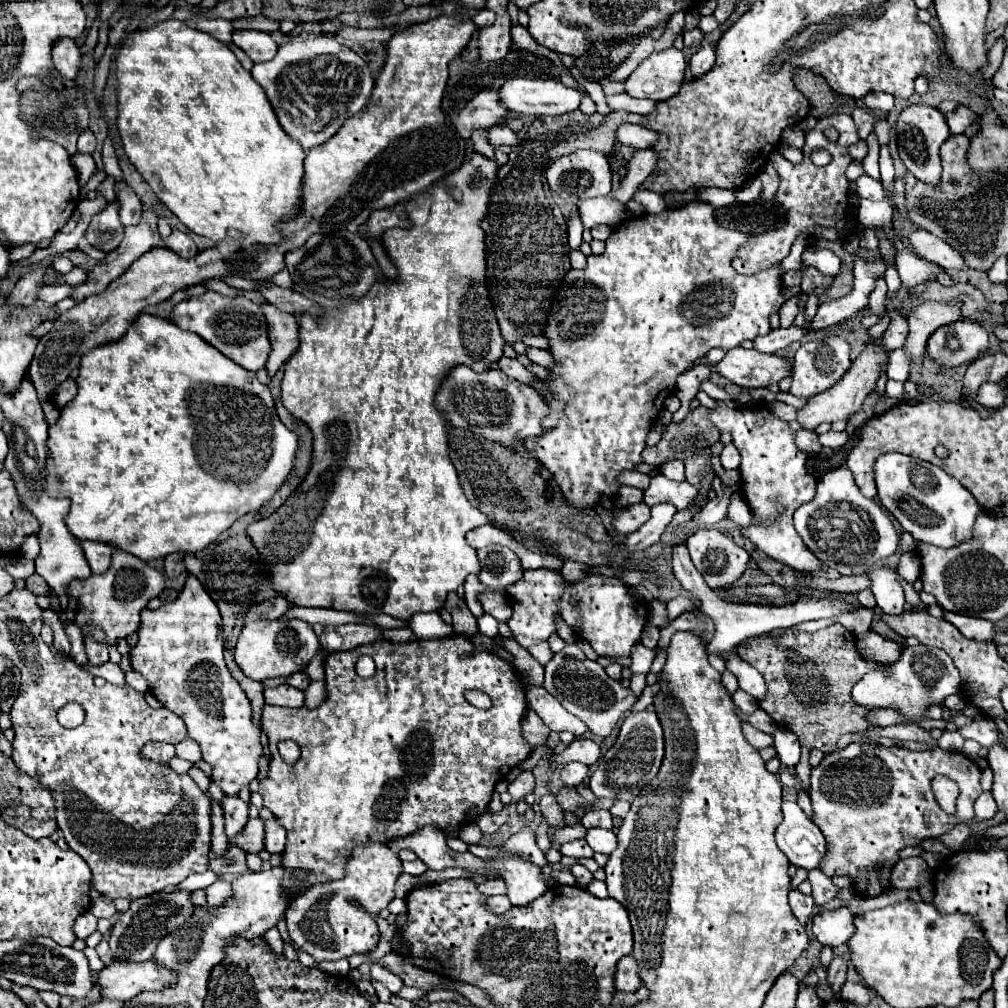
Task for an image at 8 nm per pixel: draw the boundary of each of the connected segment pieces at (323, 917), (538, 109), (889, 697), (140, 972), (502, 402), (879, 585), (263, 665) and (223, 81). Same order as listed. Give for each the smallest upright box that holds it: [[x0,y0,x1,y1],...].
[[285,843,401,961],[499,79,581,117],[851,645,959,723],[97,959,179,1001],[437,367,549,451],[867,565,905,615],[235,619,319,681],[115,19,305,249]]

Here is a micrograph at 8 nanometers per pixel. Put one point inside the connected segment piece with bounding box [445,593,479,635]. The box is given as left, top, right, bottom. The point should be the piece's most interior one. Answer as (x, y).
(462, 619)

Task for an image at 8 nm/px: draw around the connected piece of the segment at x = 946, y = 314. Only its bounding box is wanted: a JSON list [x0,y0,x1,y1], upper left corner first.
[903,301,961,365]

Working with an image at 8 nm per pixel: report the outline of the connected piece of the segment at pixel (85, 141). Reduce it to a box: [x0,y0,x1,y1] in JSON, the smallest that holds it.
[79,129,95,153]

